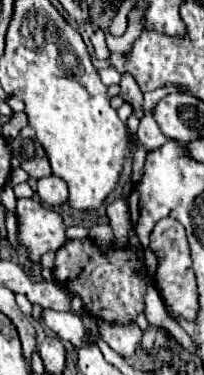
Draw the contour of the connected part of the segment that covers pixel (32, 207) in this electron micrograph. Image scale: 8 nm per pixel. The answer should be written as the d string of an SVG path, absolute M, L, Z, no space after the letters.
M17 199L17 213L19 237L29 247L29 257L33 261L31 277L33 281L41 281L41 277L37 277L39 257L65 245L63 219L59 213L47 207L39 207L35 199Z

